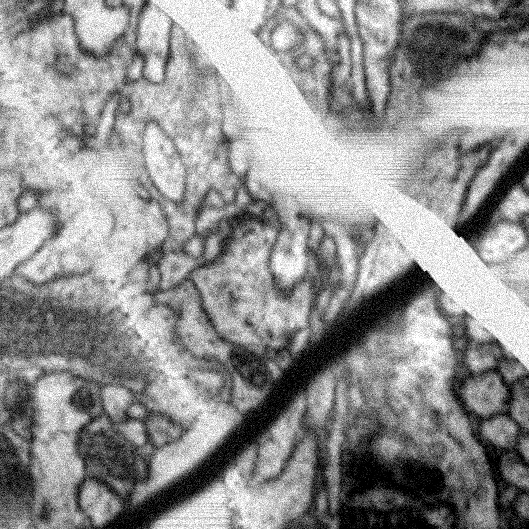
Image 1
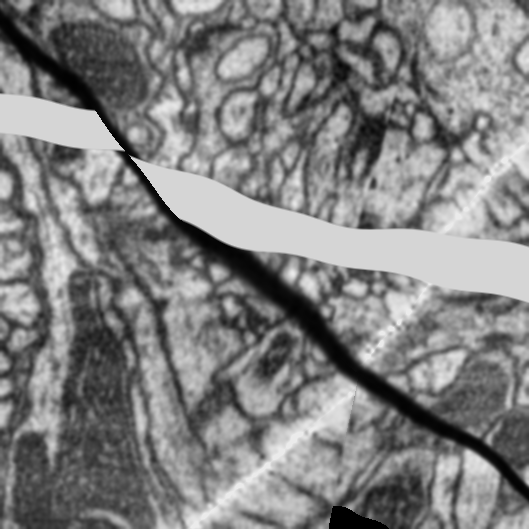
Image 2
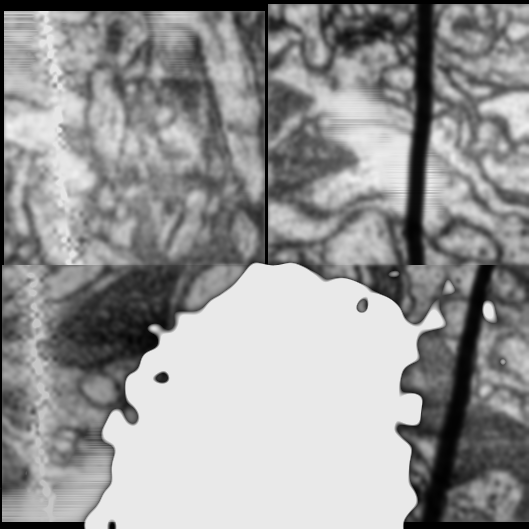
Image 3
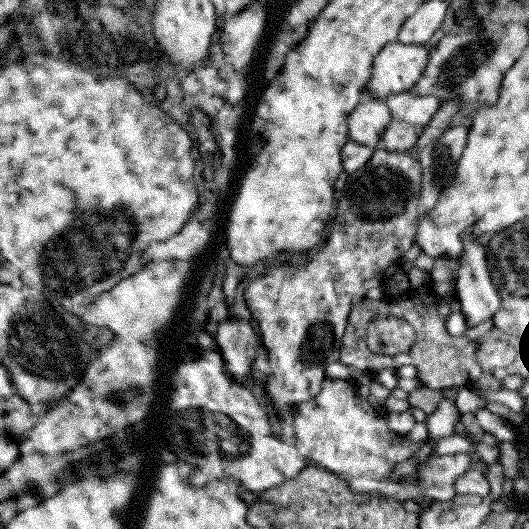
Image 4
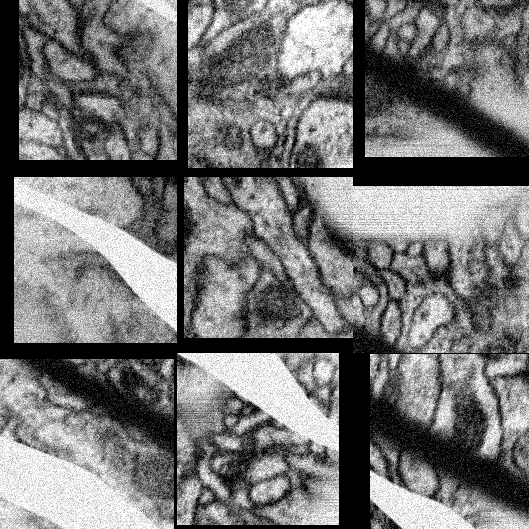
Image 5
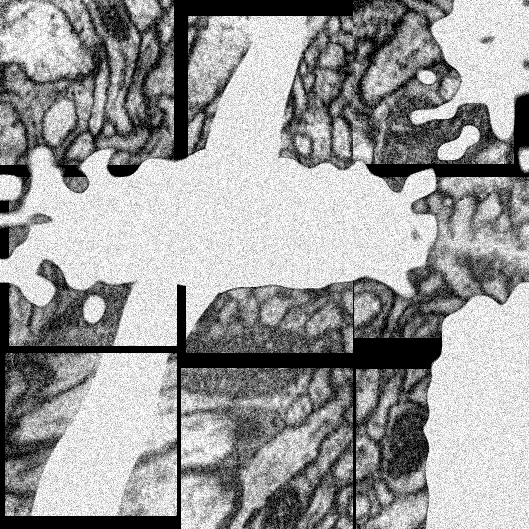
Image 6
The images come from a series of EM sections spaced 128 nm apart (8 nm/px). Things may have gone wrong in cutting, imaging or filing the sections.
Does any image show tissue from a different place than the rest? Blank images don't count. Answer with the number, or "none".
4

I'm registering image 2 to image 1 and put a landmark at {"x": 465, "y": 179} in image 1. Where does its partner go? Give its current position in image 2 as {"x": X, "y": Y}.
{"x": 96, "y": 195}

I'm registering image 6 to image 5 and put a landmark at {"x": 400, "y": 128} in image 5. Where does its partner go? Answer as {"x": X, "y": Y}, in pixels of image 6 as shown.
{"x": 240, "y": 392}

